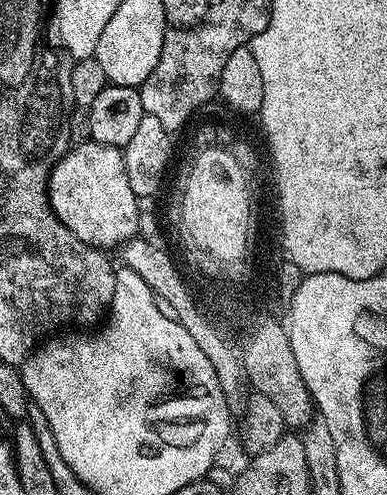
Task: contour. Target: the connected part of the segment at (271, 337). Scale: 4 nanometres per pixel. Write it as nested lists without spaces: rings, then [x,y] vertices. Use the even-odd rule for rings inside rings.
[[[265,321],[253,336],[248,336],[248,344],[240,350],[240,361],[244,377],[257,393],[268,396],[280,416],[284,416],[284,424],[291,431],[301,432],[314,421],[316,408],[314,397],[308,392],[300,370],[296,368],[296,358],[292,356],[290,335],[283,336],[278,326],[272,321]]]

